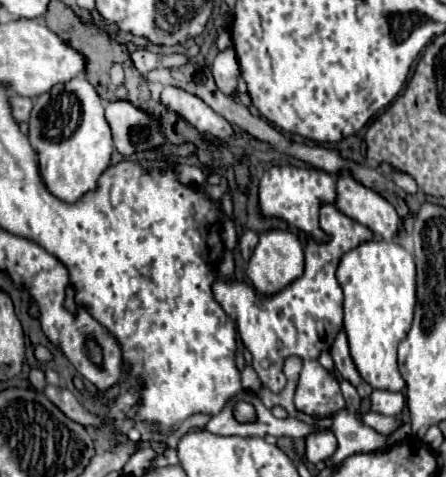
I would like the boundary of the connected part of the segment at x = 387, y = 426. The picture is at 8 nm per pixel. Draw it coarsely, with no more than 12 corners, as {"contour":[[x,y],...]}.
{"contour":[[377,412],[359,414],[359,420],[381,434],[401,428],[399,418]]}

